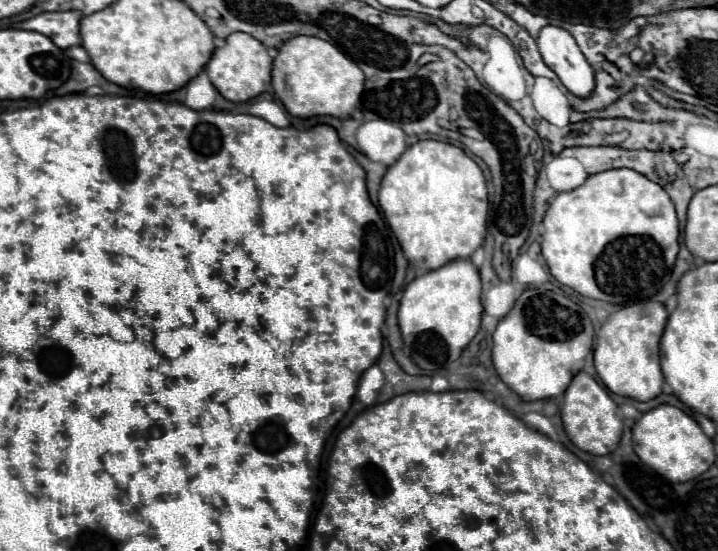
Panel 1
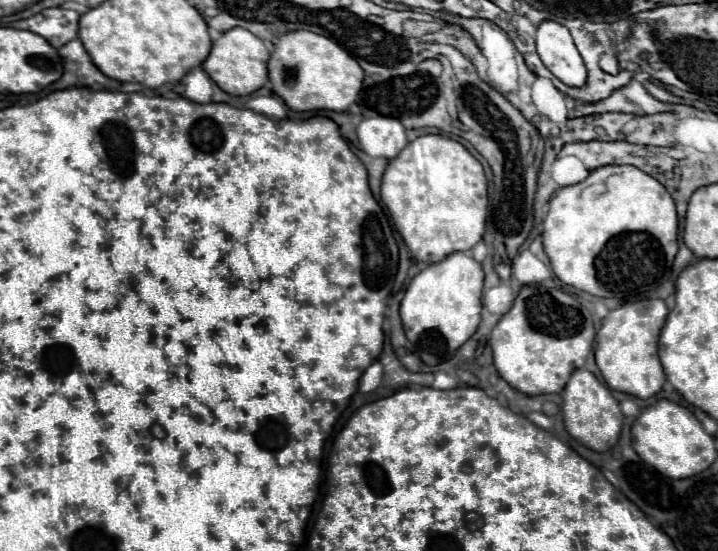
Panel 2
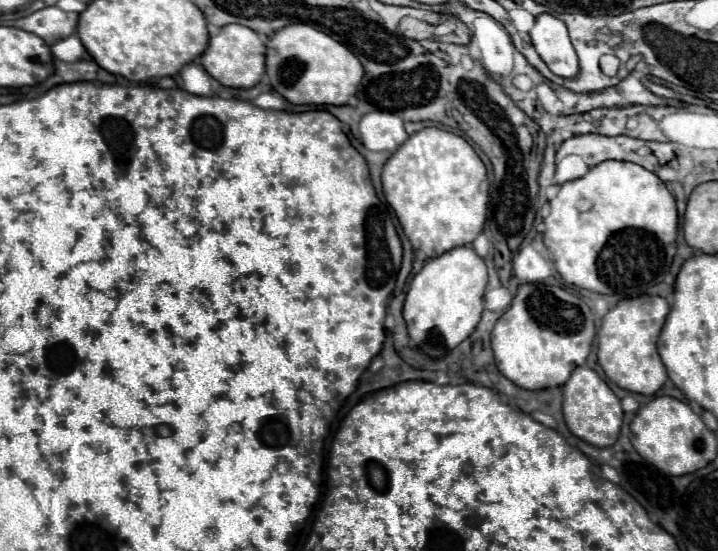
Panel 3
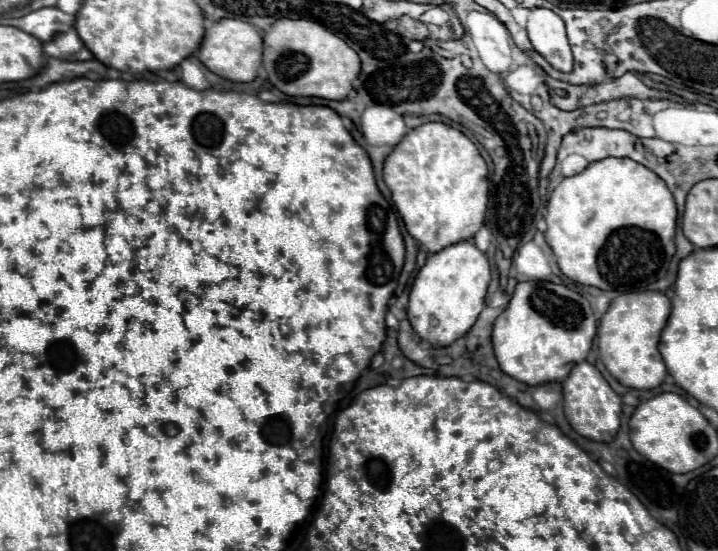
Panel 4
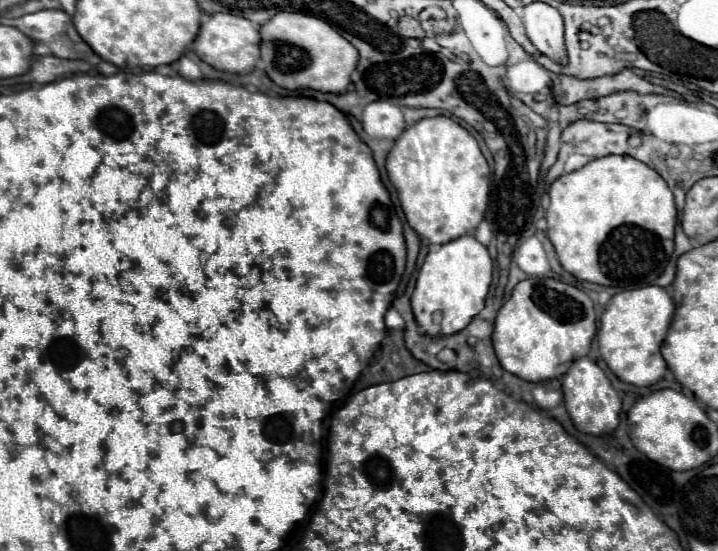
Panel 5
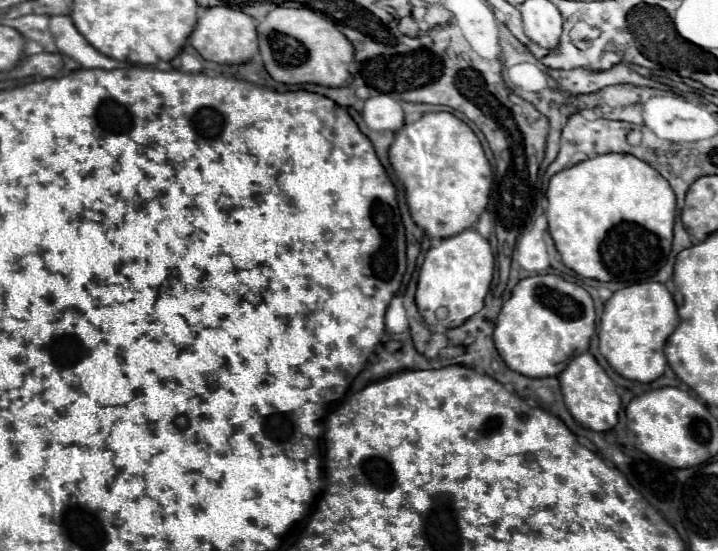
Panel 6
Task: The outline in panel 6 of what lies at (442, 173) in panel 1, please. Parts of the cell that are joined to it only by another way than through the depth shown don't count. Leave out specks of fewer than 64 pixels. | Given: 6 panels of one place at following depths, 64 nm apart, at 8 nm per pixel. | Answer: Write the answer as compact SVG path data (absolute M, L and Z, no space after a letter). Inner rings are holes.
M428 112L404 124L390 146L390 162L406 188L414 222L430 238L454 236L454 232L470 228L488 204L492 188L490 162L474 130L450 112Z

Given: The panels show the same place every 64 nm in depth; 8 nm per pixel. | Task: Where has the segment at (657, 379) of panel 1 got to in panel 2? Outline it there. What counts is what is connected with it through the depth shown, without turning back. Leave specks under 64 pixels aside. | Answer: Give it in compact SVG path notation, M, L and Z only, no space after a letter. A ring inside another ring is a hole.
M638 300L622 304L602 320L596 336L596 364L610 388L638 398L652 398L660 392L666 376L658 358L658 336L666 316L664 300Z

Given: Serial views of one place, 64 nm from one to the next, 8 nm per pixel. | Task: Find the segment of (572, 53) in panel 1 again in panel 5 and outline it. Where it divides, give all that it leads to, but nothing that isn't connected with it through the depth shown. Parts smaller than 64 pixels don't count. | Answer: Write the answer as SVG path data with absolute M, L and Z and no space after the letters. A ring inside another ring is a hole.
M544 2L526 4L524 26L526 26L526 36L542 54L558 62L566 62L564 22L554 6Z

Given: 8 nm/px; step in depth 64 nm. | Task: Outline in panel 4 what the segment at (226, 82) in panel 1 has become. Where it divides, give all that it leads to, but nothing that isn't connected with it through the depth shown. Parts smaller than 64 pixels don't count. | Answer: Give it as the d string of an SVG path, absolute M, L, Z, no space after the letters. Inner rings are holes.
M220 18L206 26L204 38L200 48L194 52L194 56L214 74L220 74L222 78L234 80L234 82L250 82L256 78L260 62L262 62L262 32L242 20L236 18Z

